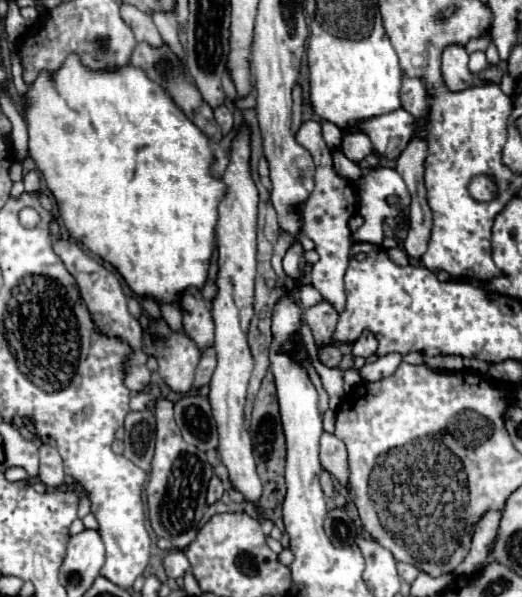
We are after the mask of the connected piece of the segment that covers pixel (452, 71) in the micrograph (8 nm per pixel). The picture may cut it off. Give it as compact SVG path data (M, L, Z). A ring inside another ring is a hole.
M451 45L443 51L441 73L443 73L443 81L449 91L459 93L459 91L479 85L479 79L469 71L467 63L469 63L469 55L463 47Z

